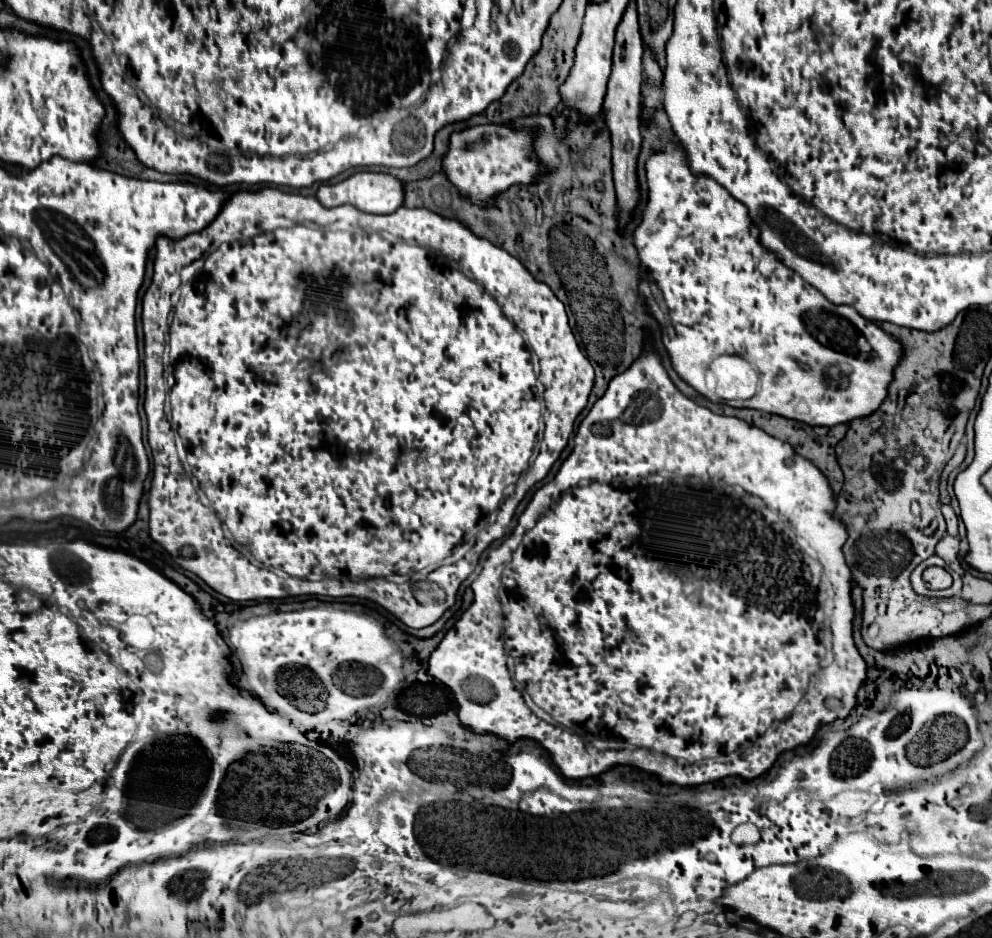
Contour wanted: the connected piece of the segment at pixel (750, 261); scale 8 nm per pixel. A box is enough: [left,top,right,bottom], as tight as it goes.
[634,148,900,426]

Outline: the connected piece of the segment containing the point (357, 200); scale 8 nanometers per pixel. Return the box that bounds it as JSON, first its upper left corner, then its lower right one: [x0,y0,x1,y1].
[316,172,404,214]

